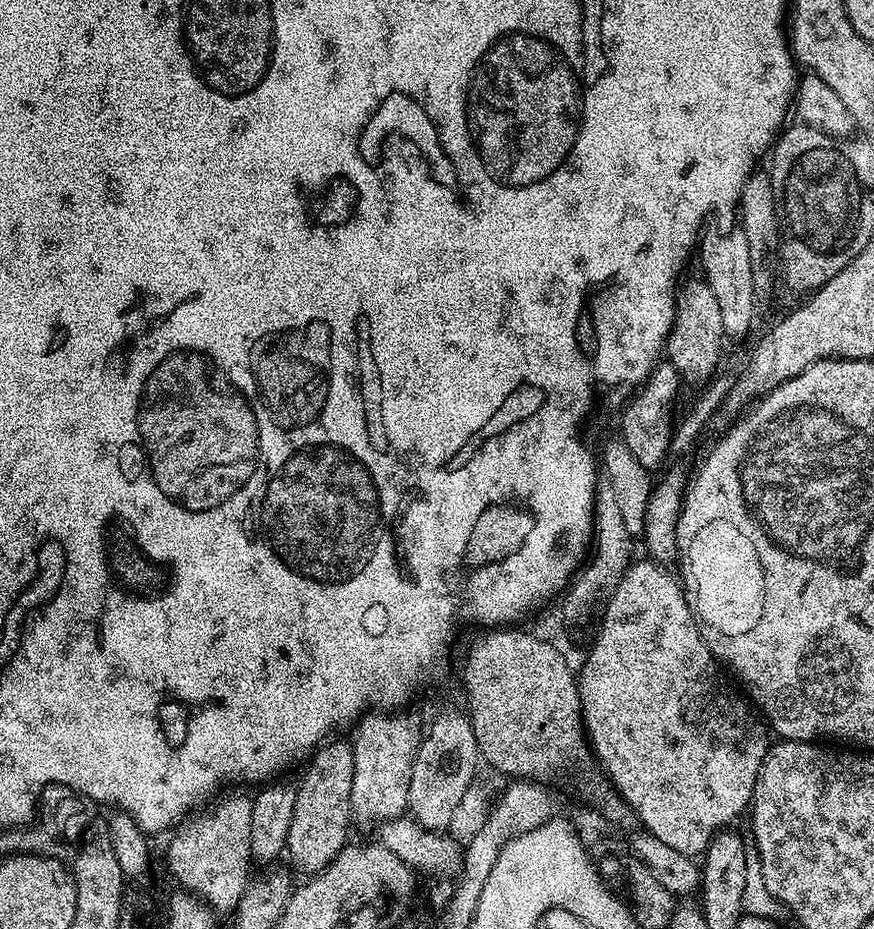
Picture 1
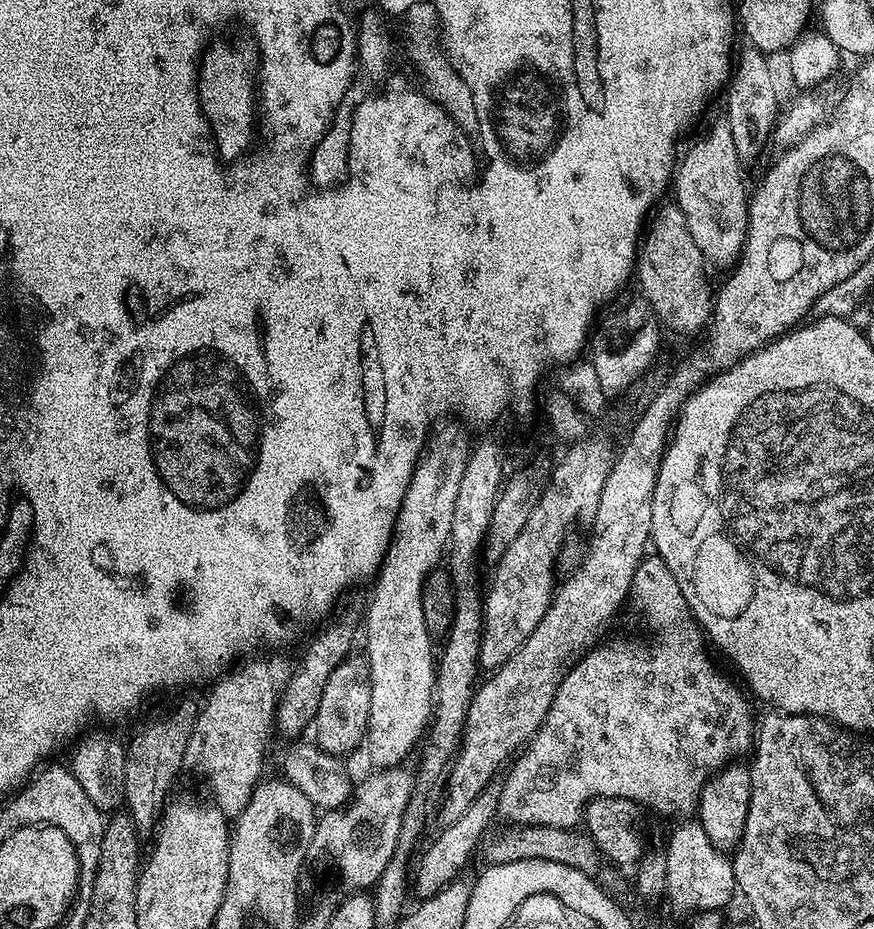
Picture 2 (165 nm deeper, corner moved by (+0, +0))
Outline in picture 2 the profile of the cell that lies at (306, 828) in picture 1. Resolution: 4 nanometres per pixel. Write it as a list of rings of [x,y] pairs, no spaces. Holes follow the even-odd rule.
[[[353,654],[347,656],[330,678],[326,678],[326,686],[322,690],[322,702],[318,702],[318,714],[314,721],[316,737],[314,743],[322,751],[330,753],[332,756],[341,758],[347,757],[347,752],[352,752],[356,747],[365,743],[368,735],[368,719],[370,718],[370,670],[367,659],[363,655]]]

